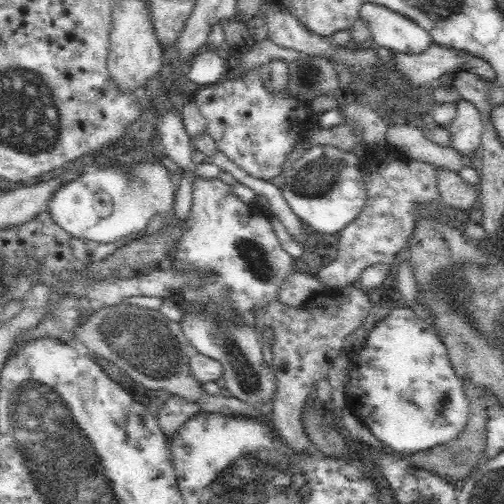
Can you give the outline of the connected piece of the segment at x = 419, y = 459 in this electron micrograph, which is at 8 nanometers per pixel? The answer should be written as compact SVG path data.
M462 378L462 382L469 403L469 414L467 424L457 439L434 446L434 448L426 452L426 454L402 454L406 458L410 458L414 465L431 471L437 476L444 477L446 480L451 480L456 484L460 484L462 480L466 479L480 466L480 462L483 460L483 450L485 449L487 441L487 408L482 401L480 390L476 389L476 387L474 387L469 380L465 380L465 378Z

